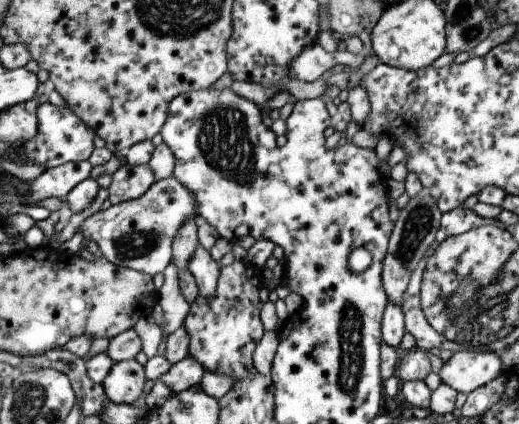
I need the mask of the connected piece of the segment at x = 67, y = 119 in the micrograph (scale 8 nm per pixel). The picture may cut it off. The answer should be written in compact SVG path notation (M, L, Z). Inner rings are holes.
M50 103L38 105L36 109L38 117L38 133L36 137L24 141L18 149L18 155L22 157L22 164L40 165L42 169L58 167L64 163L78 163L87 161L90 153L94 150L93 137L96 135L92 129L88 128L76 117L68 107L56 107Z

